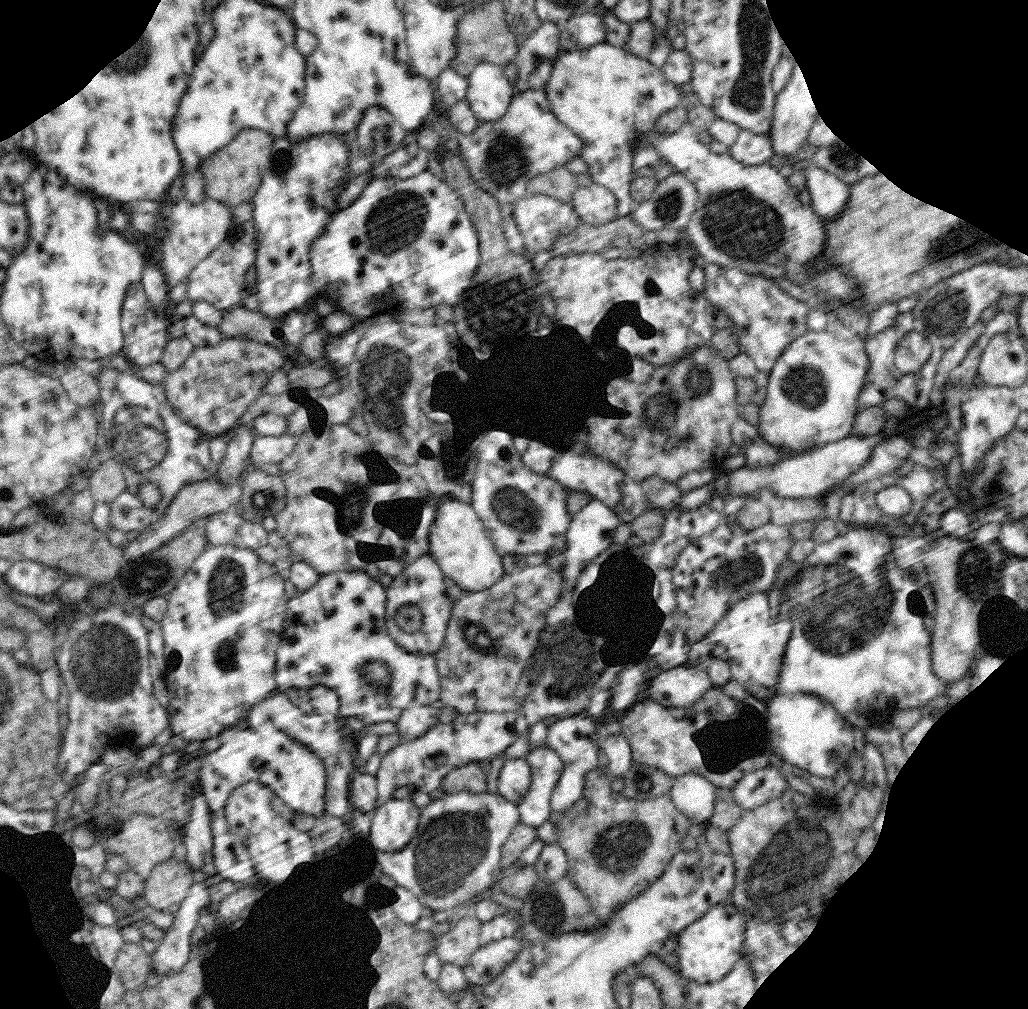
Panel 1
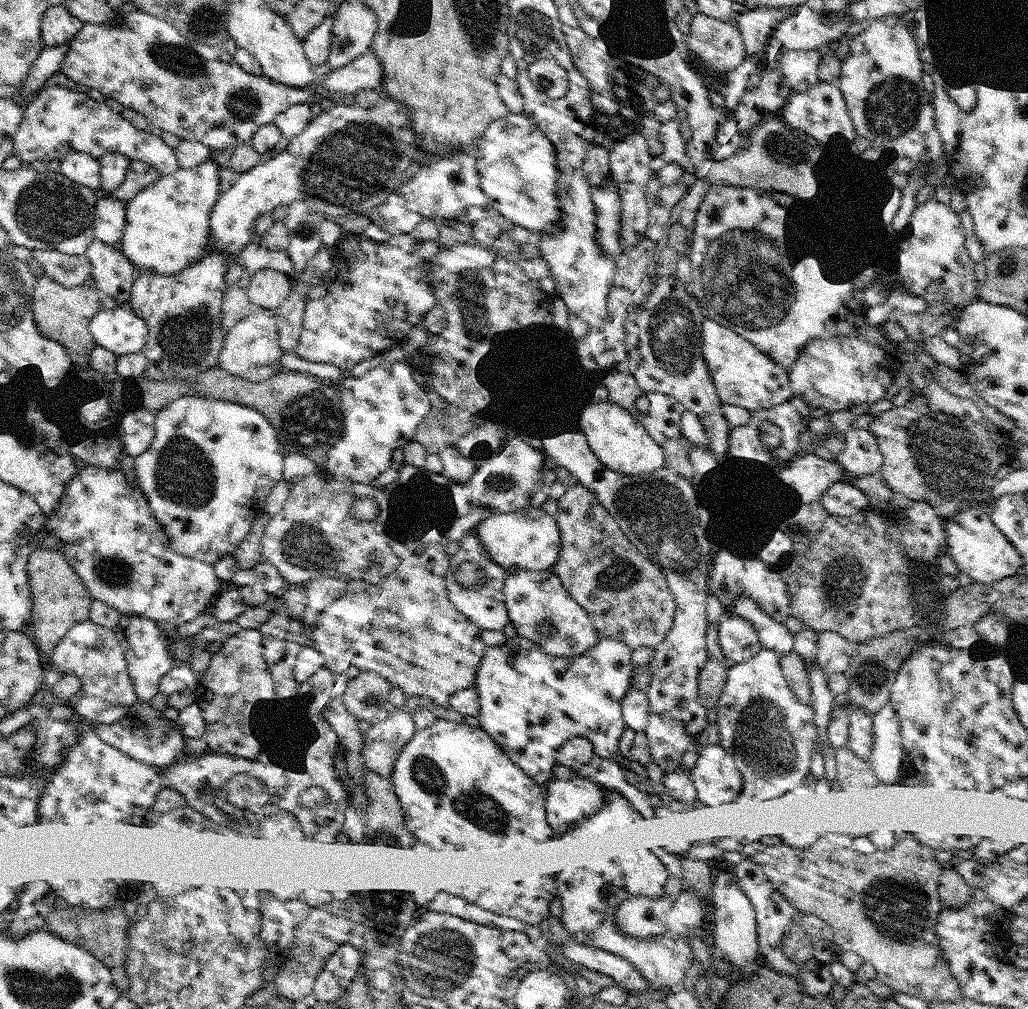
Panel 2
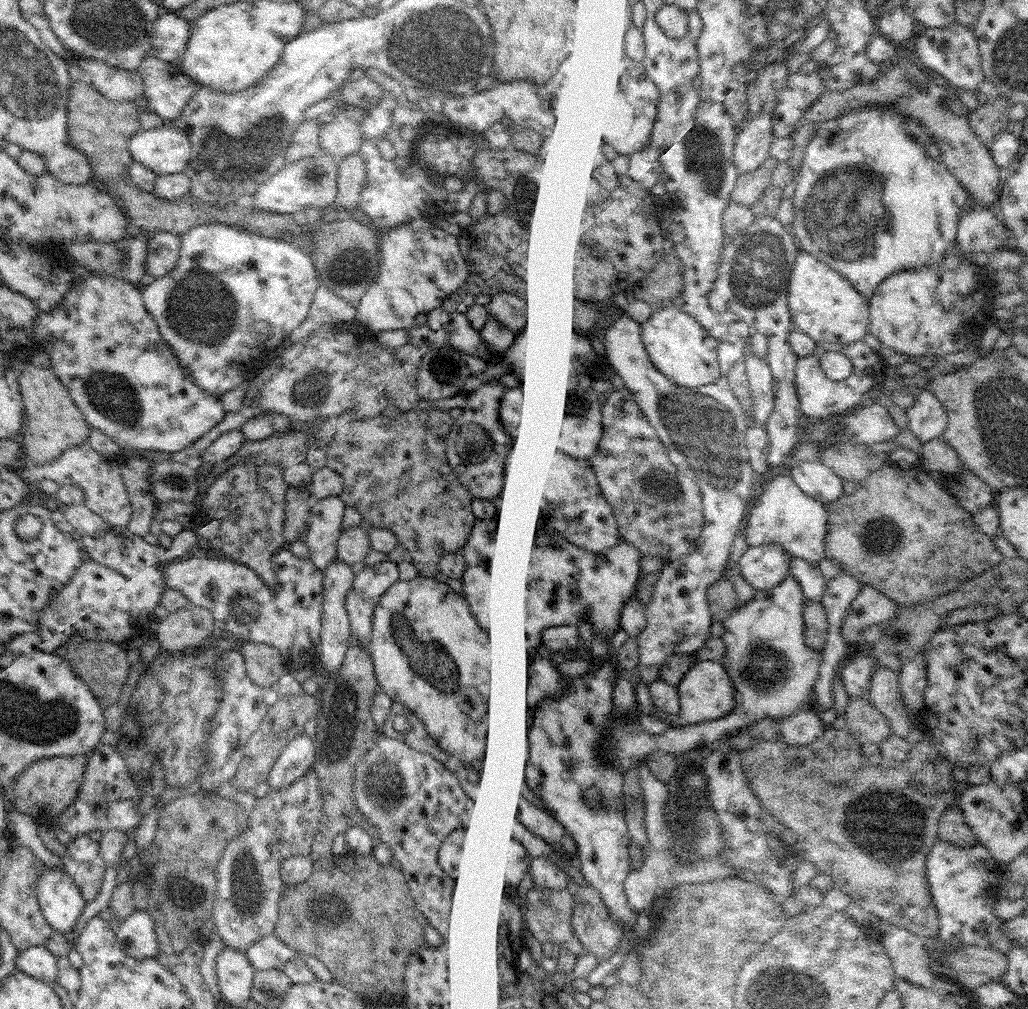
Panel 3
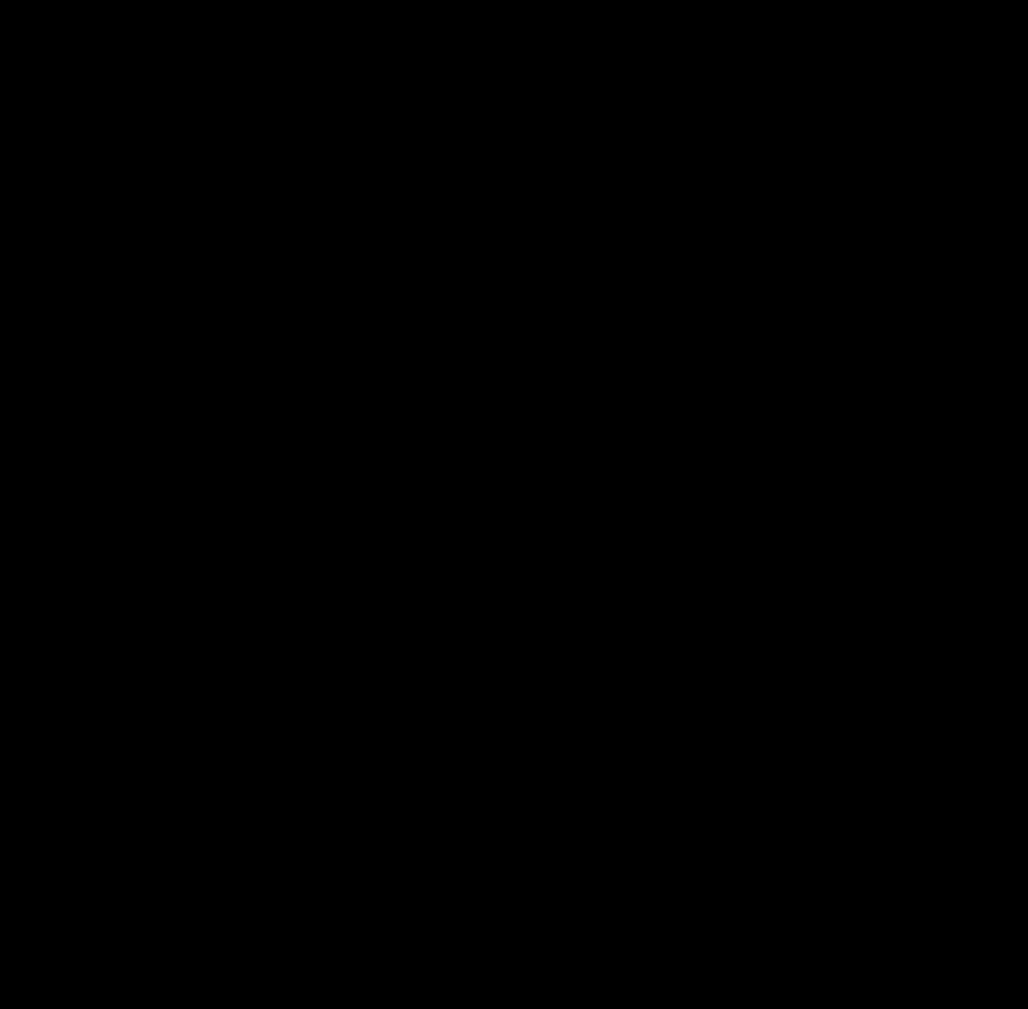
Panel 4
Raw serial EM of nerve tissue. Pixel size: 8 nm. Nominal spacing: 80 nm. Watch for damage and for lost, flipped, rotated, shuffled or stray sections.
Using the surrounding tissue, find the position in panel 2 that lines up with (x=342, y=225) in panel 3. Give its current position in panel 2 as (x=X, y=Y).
(x=291, y=379)

